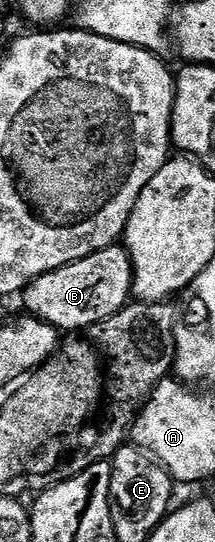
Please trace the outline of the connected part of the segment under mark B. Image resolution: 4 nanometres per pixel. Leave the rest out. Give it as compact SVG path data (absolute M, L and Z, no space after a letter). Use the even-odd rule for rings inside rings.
M123 246L103 248L78 262L42 274L37 280L29 282L22 293L23 311L27 315L45 320L68 334L118 314L131 296L132 260Z

